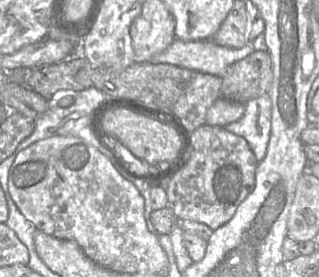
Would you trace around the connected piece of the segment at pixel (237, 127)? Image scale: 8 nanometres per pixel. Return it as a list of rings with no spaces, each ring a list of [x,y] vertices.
[[[270,96],[247,101],[244,115],[237,121],[227,124],[224,128],[236,135],[243,137],[250,145],[258,163],[267,152],[271,133],[272,103]]]

